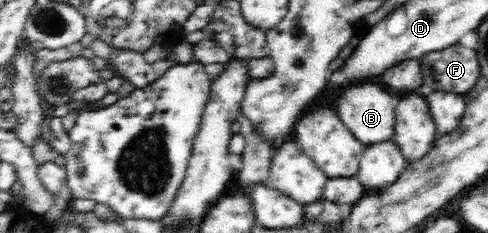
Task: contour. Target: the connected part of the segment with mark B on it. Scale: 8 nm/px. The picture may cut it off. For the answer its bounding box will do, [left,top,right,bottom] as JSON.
[334,80,403,146]

